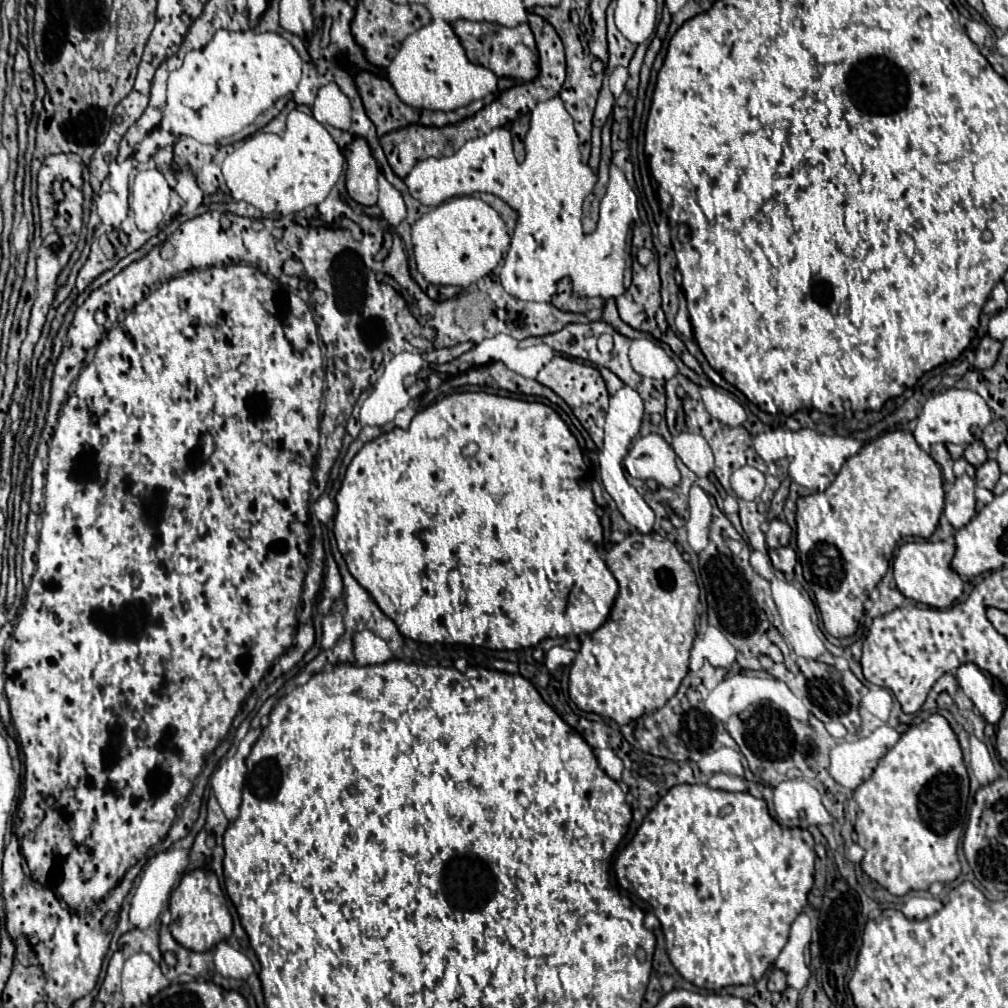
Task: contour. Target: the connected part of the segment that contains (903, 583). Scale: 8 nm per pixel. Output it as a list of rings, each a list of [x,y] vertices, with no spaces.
[[[906,542],[898,548],[898,554],[892,562],[894,580],[898,590],[916,602],[922,602],[932,608],[948,608],[962,594],[964,582],[952,572],[950,560],[954,556],[954,546],[948,542]]]

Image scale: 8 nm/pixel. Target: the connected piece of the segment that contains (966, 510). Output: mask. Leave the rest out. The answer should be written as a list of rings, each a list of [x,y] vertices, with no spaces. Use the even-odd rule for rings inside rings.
[[[964,474],[956,478],[954,486],[946,492],[944,514],[954,528],[966,526],[976,514],[976,496],[974,496],[974,480]]]

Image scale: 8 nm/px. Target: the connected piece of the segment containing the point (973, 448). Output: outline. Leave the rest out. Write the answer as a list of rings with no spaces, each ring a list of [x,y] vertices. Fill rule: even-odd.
[[[980,440],[968,444],[968,448],[966,448],[966,452],[964,452],[964,458],[966,458],[972,466],[980,466],[980,464],[984,464],[984,462],[988,460],[988,454],[986,454],[984,444],[982,444]]]

